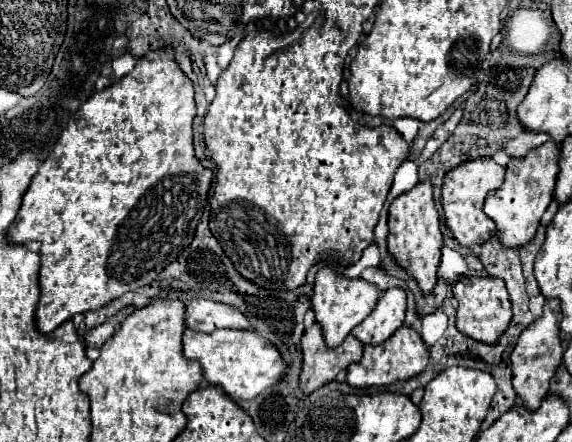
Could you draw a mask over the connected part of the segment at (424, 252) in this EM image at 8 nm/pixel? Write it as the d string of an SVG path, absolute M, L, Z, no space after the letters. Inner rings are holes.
M430 180L416 184L412 190L396 196L388 210L388 250L420 284L422 292L430 292L436 284L436 272L440 262L442 232L440 232L440 214L434 204L434 188Z

